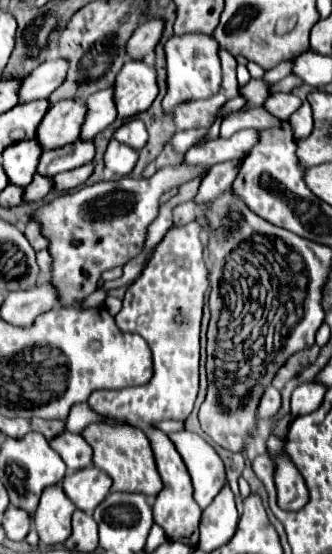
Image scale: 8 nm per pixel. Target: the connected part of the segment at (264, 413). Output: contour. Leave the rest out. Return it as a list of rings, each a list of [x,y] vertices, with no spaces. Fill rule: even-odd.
[[[270,387],[268,391],[264,391],[264,395],[260,397],[260,403],[258,403],[258,417],[262,419],[272,419],[276,415],[280,407],[280,397],[276,397],[276,389]]]

